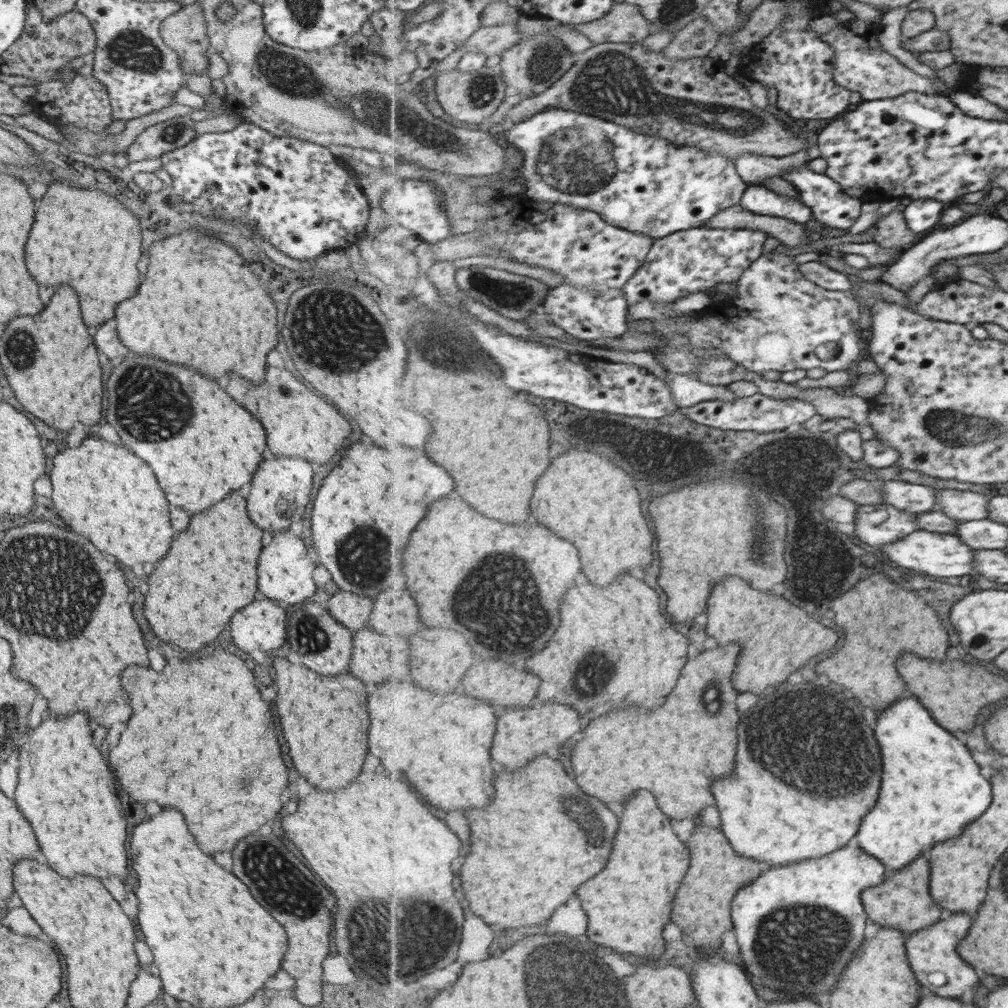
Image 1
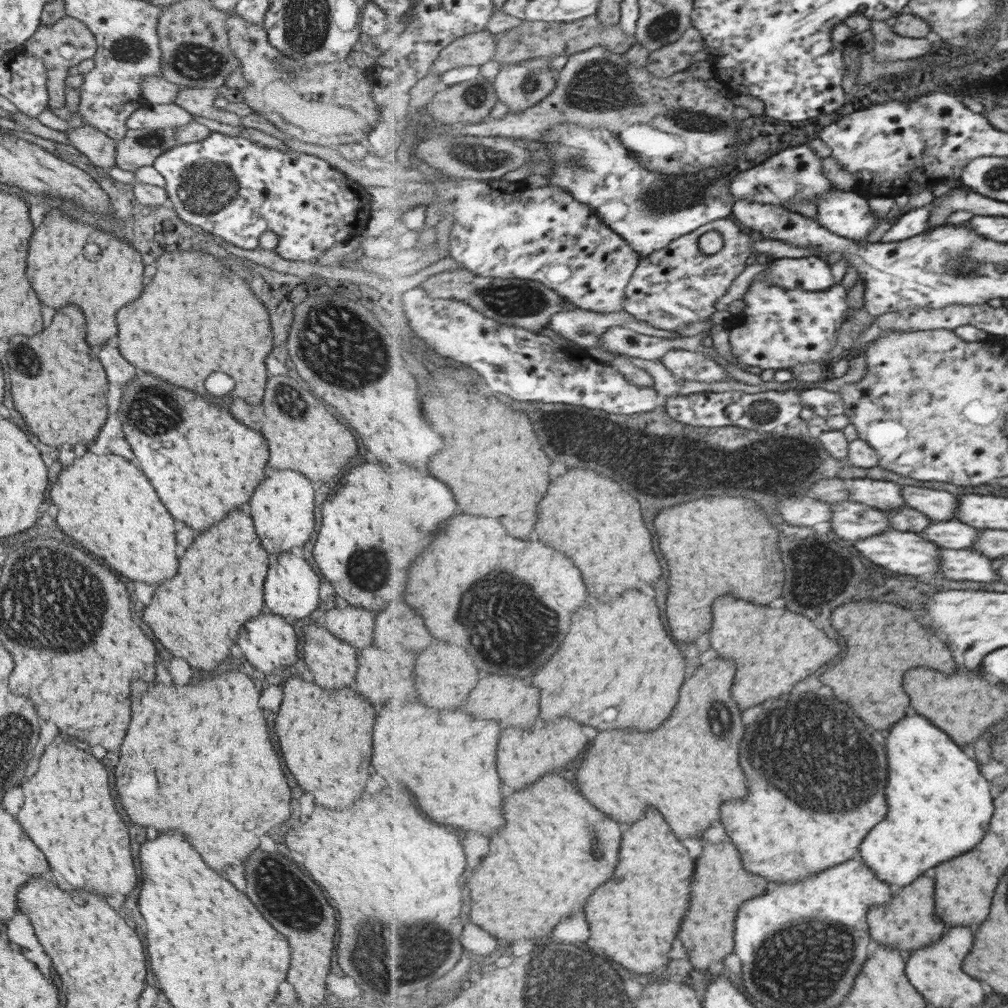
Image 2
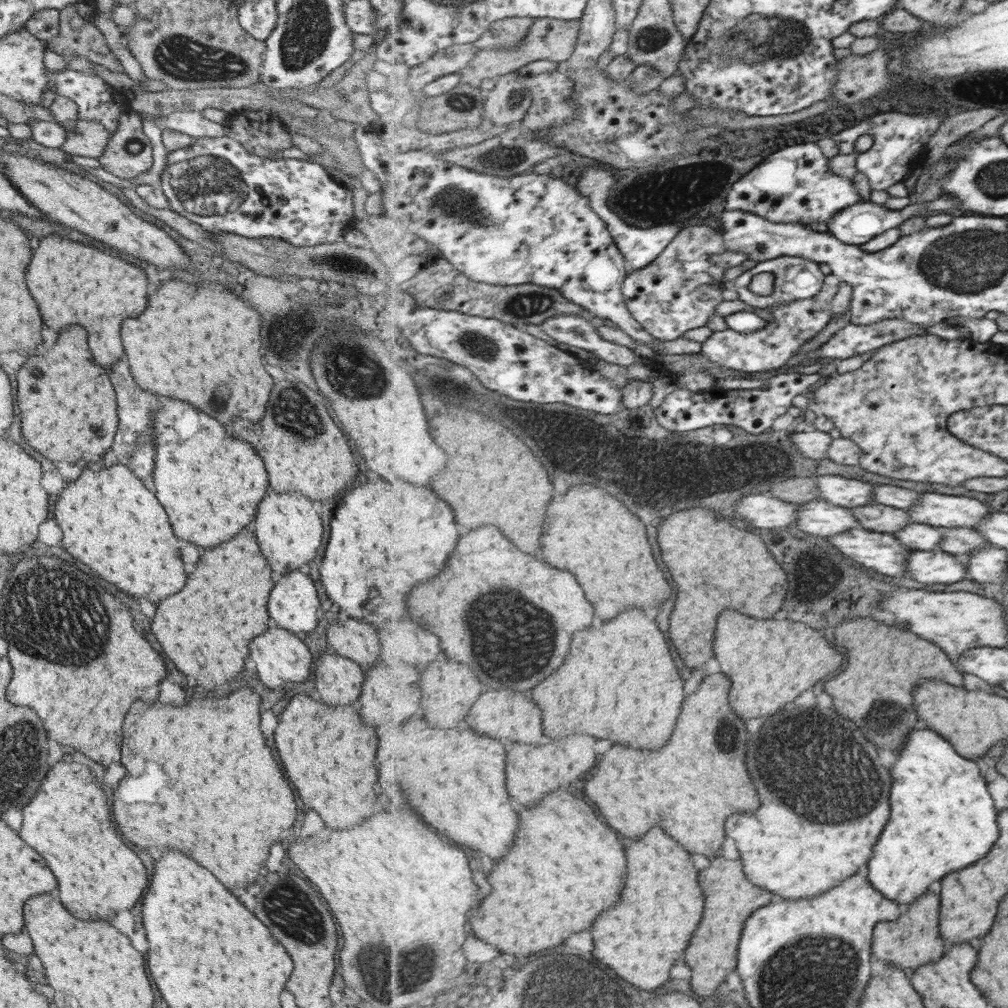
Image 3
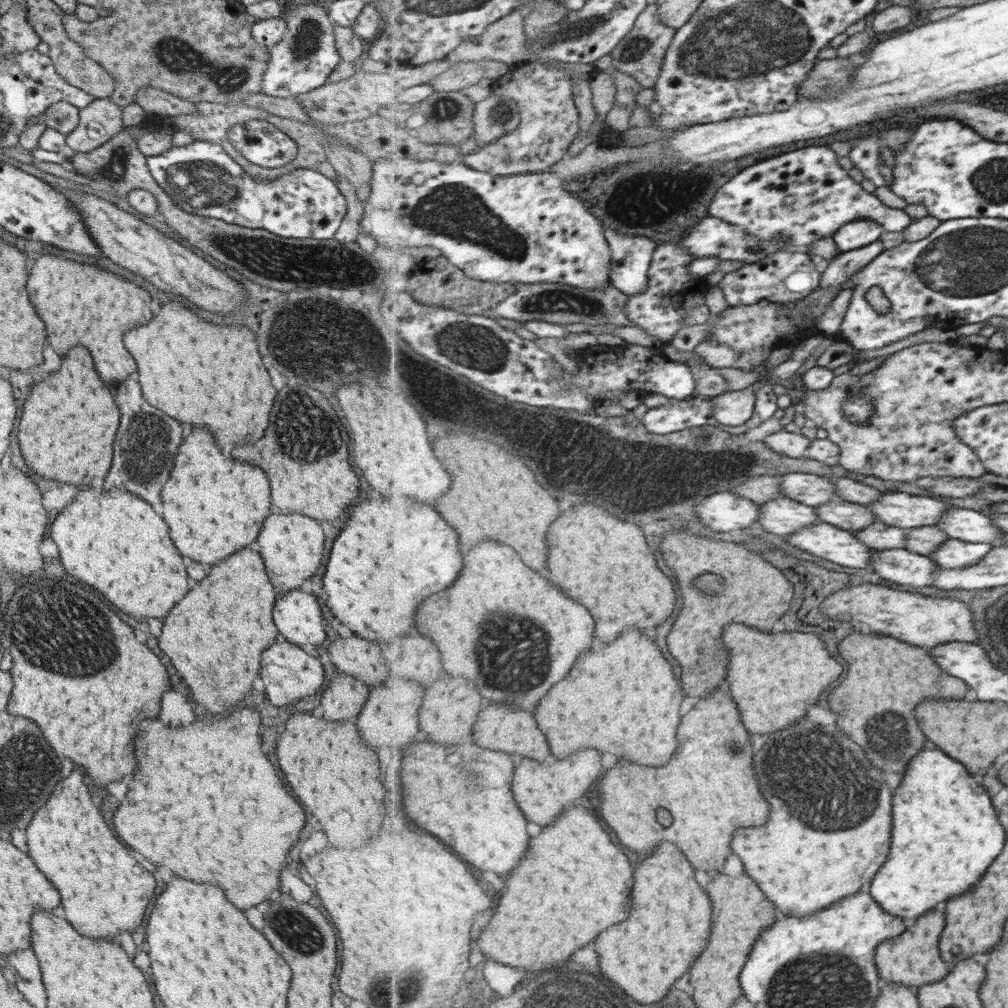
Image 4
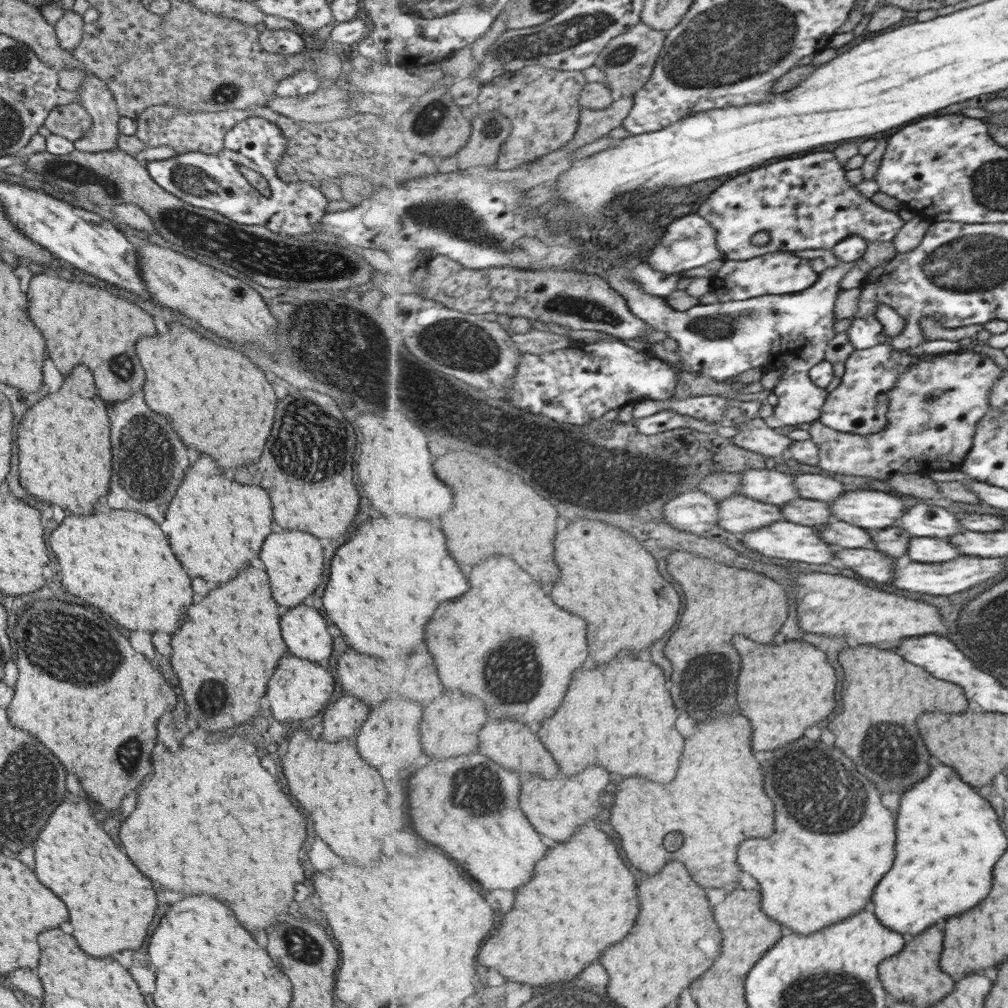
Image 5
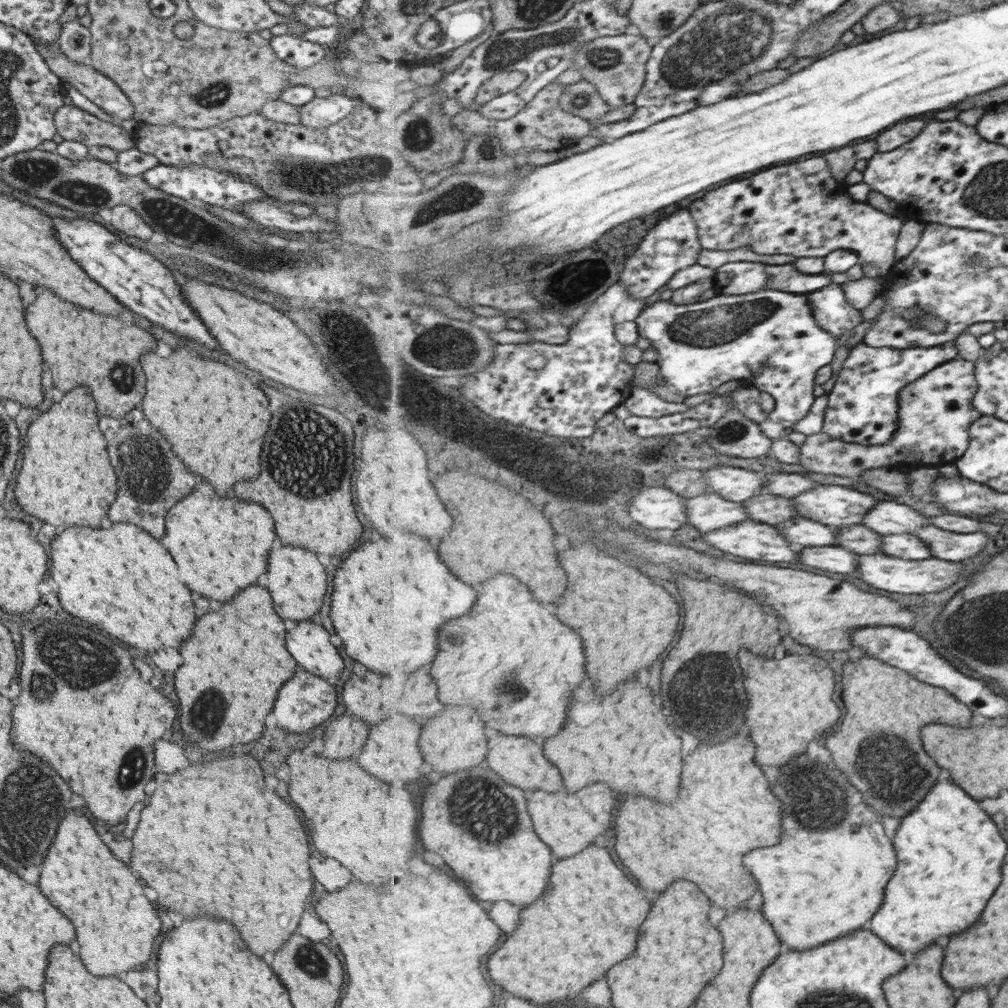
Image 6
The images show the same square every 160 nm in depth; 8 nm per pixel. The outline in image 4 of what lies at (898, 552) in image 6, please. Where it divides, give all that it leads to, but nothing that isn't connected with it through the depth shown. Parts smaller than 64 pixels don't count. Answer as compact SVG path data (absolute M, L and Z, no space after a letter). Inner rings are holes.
M949 539L930 556L939 564L940 569L969 568L975 566L994 547L991 543Z

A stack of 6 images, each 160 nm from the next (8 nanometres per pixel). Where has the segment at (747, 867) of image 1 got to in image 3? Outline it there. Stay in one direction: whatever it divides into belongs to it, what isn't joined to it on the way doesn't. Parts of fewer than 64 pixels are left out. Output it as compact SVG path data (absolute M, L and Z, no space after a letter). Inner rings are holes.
M721 855L710 859L710 866L700 872L700 884L705 886L707 906L705 922L701 922L691 946L687 947L684 962L693 970L691 988L697 995L711 998L715 990L725 982L730 972L738 968L739 940L742 939L745 923L759 908L767 906L775 894L770 890L753 884L744 871L744 862L739 859L725 859ZM717 940L717 942L709 942Z

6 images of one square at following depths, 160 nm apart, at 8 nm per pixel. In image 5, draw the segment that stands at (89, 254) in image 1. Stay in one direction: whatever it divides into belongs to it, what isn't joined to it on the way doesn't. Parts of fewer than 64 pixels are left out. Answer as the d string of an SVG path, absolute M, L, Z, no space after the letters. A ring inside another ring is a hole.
M53 272L37 274L31 278L27 300L29 300L27 314L33 322L33 326L37 326L37 330L41 332L41 336L45 340L45 350L51 352L49 358L55 362L57 370L61 368L63 376L67 376L69 370L73 370L73 366L77 366L77 364L87 366L89 372L93 372L93 382L95 382L99 398L103 402L125 400L133 394L133 390L143 386L143 370L135 358L133 348L135 348L137 338L155 334L155 325L150 315L141 311L135 304L131 304L123 298L117 298L97 286L65 282L65 278L63 280L55 278Z

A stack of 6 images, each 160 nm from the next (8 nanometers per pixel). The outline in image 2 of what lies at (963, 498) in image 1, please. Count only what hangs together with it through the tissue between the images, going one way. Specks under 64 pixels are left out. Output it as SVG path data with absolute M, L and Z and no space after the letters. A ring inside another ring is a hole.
M911 485L903 486L902 495L909 507L926 514L931 520L948 521L956 518L960 495Z

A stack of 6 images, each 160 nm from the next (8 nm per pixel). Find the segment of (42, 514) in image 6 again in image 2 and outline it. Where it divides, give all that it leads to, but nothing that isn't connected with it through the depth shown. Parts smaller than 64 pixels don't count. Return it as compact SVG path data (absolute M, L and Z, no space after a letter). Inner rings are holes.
M65 306L43 332L21 336L21 340L13 336L5 354L15 410L25 420L29 432L53 448L61 444L89 446L107 416L105 374L83 338L83 314L75 306Z

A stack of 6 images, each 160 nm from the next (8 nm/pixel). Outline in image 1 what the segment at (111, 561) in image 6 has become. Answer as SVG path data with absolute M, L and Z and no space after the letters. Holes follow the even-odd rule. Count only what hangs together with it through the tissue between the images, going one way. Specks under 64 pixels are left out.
M84 438L77 448L63 450L53 457L51 464L50 498L57 516L77 534L85 536L89 542L95 542L97 550L115 556L117 562L125 566L133 564L157 564L157 560L163 558L169 550L171 542L171 526L167 516L167 502L163 498L163 492L159 490L153 472L147 468L147 464L139 458L135 458L131 452L127 452L123 446Z

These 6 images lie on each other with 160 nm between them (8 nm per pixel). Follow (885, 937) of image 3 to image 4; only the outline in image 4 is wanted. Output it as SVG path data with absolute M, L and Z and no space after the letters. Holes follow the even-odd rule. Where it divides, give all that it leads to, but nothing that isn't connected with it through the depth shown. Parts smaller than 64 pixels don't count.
M935 910L913 921L913 925L909 926L899 938L882 942L876 952L880 976L887 983L904 984L915 991L926 984L939 982L947 977L952 966L942 957L940 949L941 935L945 927L945 914Z

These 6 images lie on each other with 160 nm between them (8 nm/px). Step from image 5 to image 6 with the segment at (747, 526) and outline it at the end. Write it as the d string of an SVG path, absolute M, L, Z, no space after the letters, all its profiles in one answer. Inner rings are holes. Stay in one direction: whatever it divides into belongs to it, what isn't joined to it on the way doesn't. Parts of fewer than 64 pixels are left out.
M713 492L686 497L686 509L688 523L701 534L751 519L744 503Z

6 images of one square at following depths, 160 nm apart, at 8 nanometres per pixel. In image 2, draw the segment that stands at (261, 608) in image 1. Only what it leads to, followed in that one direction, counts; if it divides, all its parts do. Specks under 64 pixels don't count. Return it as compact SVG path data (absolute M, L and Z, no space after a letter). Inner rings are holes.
M270 612L269 614L259 614L257 618L245 622L245 630L241 630L237 644L243 650L247 662L253 668L261 670L263 674L269 674L283 666L293 665L297 661L297 636L291 624Z

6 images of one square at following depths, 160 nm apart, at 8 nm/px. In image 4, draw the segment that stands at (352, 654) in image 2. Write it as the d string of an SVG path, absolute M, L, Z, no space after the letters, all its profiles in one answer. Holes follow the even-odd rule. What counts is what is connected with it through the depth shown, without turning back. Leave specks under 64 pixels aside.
M336 671L329 681L329 687L323 690L318 704L323 710L322 717L333 722L333 720L345 720L355 716L361 710L363 702L367 700L368 691L369 688L365 688L361 682Z

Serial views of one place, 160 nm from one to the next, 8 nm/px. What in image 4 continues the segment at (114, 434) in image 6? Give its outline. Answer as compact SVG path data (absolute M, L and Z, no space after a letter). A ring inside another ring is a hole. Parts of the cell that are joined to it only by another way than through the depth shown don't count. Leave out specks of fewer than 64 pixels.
M135 372L119 386L109 388L109 392L113 394L115 406L119 408L119 430L113 440L113 460L107 476L104 476L103 490L113 490L113 488L129 490L131 494L137 494L139 498L149 500L149 504L155 506L159 500L159 490L169 478L175 452L181 440L185 438L185 434L189 434L189 430L179 422L175 422L173 418L169 418L167 414L155 410L141 398ZM127 458L139 458L139 460L127 460Z

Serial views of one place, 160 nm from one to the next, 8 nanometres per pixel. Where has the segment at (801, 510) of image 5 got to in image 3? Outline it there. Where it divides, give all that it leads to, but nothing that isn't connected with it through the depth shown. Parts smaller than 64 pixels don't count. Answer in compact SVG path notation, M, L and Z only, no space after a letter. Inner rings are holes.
M877 502L852 508L860 528L873 532L894 533L913 523L905 509L885 506Z

